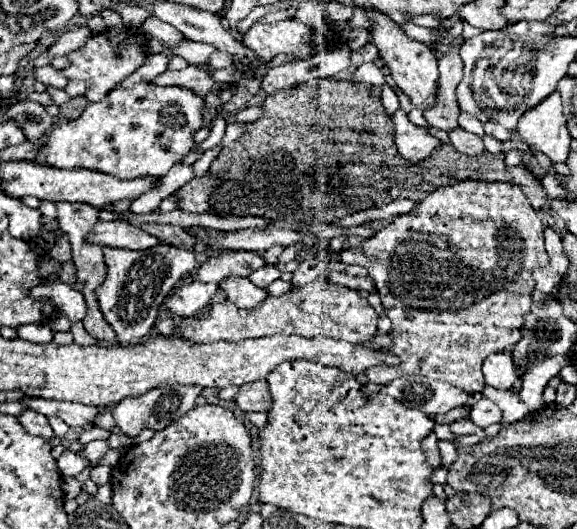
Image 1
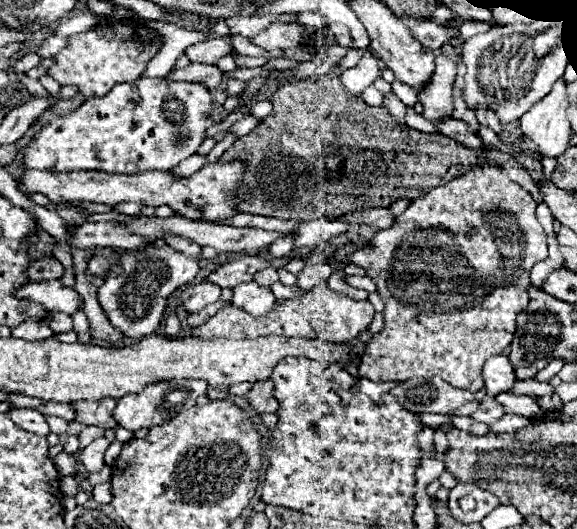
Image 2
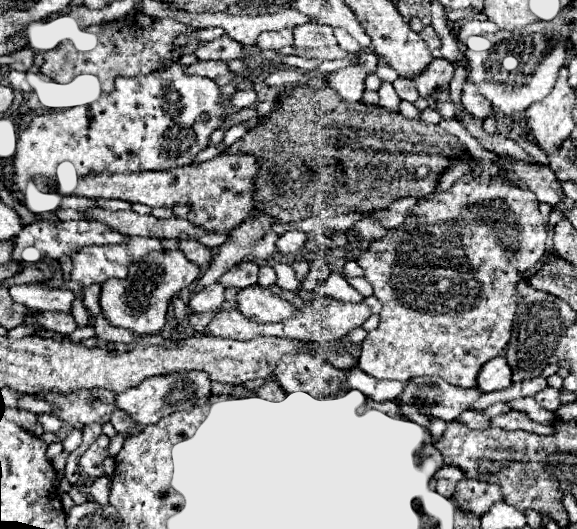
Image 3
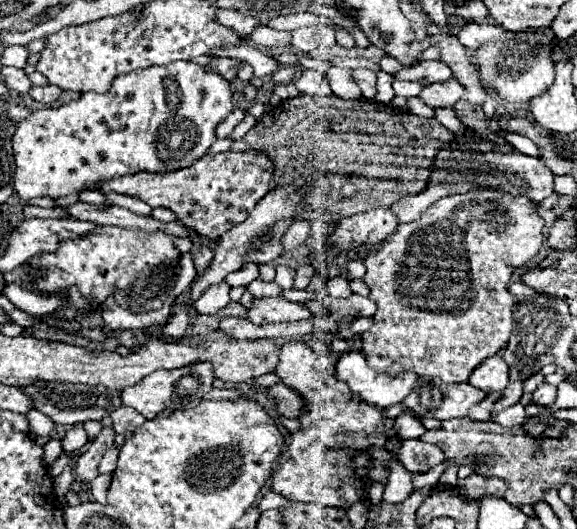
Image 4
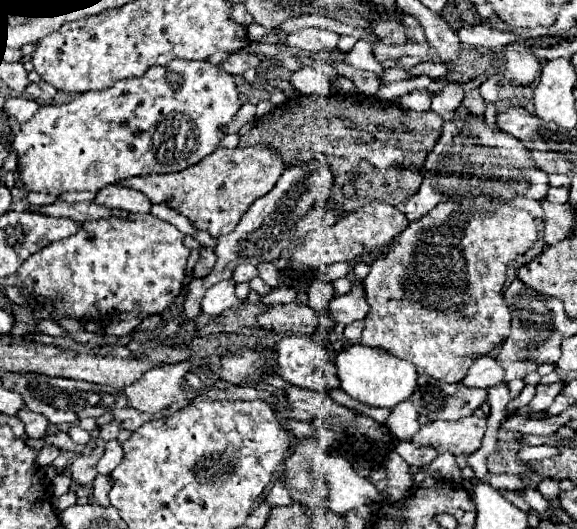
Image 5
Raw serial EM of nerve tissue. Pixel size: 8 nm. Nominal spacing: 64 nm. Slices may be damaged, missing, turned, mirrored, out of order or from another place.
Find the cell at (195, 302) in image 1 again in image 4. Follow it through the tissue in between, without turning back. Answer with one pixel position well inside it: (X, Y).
(217, 297)

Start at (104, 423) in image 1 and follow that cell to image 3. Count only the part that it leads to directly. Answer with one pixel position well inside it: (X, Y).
(89, 406)

